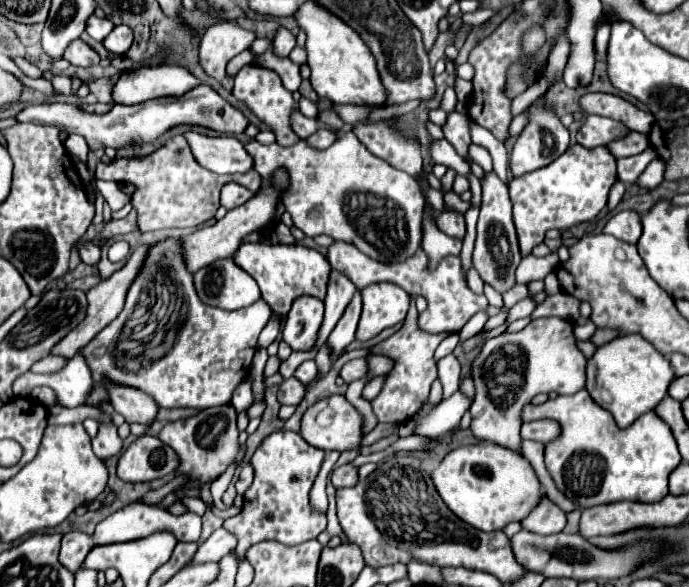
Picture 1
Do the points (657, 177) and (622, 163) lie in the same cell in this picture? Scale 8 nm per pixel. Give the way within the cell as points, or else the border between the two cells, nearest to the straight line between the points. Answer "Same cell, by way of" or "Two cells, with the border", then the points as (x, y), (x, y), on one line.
Two cells, with the border (635, 186), (645, 168), (658, 157)

